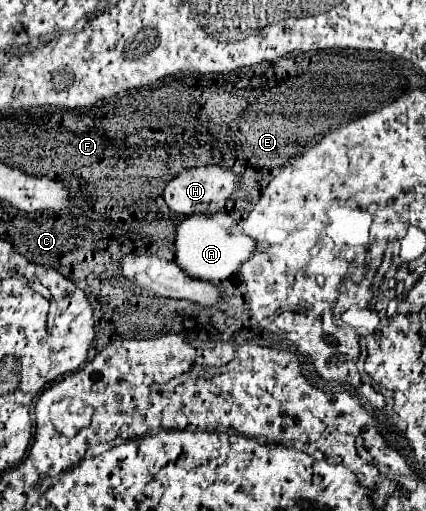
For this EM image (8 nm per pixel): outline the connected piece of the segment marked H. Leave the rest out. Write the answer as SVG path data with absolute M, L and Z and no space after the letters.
M204 165L204 167L186 167L182 173L178 173L164 189L164 201L166 205L184 215L192 213L212 213L226 205L230 195L240 189L240 177L226 165Z

